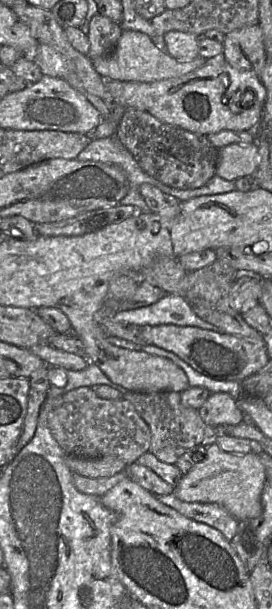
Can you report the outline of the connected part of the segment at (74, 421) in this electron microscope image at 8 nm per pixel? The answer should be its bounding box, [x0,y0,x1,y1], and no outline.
[45,387,150,465]

